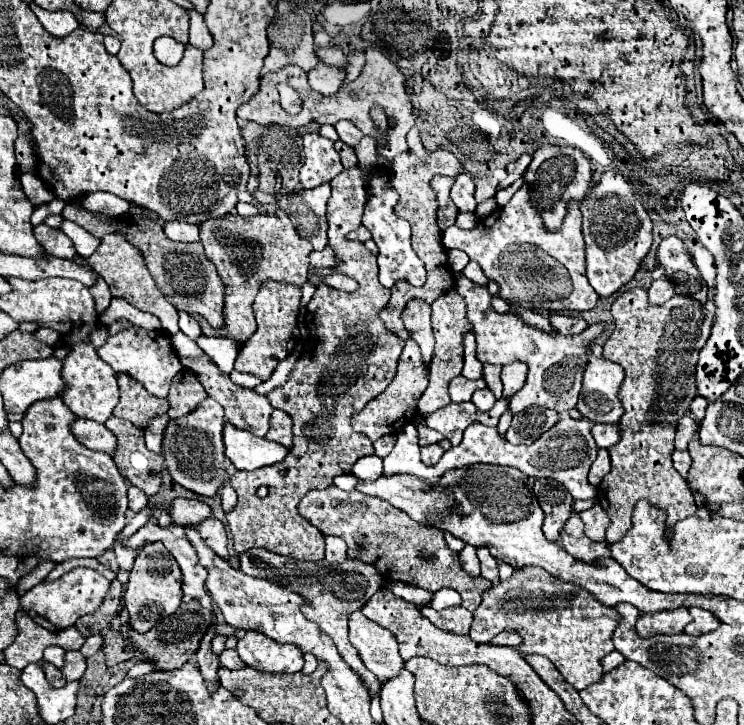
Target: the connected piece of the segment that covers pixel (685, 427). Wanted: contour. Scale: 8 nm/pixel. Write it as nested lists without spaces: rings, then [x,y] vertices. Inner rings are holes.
[[[686,413],[684,417],[680,417],[680,421],[678,421],[678,431],[676,431],[676,441],[674,441],[676,449],[684,451],[696,431],[698,431],[698,425],[696,425],[696,419],[692,417],[692,413]]]

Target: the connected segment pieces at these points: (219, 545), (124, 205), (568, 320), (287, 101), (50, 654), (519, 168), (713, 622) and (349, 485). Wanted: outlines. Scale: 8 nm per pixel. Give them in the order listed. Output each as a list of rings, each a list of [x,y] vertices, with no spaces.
[[[208,517],[200,523],[200,535],[218,557],[228,559],[228,537],[222,521],[218,521],[216,517]]]
[[[88,193],[82,199],[82,205],[88,211],[102,211],[102,213],[108,213],[112,217],[120,217],[130,209],[128,201],[118,199],[116,195],[110,195],[110,193]]]
[[[552,315],[550,323],[554,331],[560,335],[576,335],[588,327],[588,323],[582,317],[564,317],[564,315]]]
[[[283,84],[281,105],[288,113],[298,113],[300,111],[300,97],[296,95],[296,91],[292,91],[292,87]]]
[[[50,645],[50,647],[44,649],[44,659],[50,661],[50,663],[52,663],[52,659],[54,659],[54,665],[56,665],[58,669],[62,669],[62,665],[64,665],[64,653],[66,653],[66,651],[64,651],[62,647]]]
[[[522,155],[516,163],[514,163],[514,169],[508,173],[508,177],[504,179],[504,181],[500,181],[500,185],[498,185],[498,189],[504,189],[504,187],[508,187],[508,185],[512,185],[514,181],[518,181],[522,175],[524,175],[524,171],[528,169],[528,165],[530,165],[530,161],[532,161],[532,155]]]
[[[692,607],[690,609],[690,615],[692,615],[692,621],[688,623],[688,627],[684,629],[686,633],[694,633],[694,635],[700,635],[700,633],[710,633],[714,629],[720,627],[720,619],[706,611],[706,609],[698,609],[698,607]]]
[[[344,473],[344,475],[338,475],[338,477],[334,479],[334,485],[336,485],[338,489],[346,489],[346,491],[354,489],[358,483],[360,483],[360,479],[358,479],[356,475],[352,475],[352,473]]]

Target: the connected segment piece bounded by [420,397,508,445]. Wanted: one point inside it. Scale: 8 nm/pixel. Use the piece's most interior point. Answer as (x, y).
(451, 421)

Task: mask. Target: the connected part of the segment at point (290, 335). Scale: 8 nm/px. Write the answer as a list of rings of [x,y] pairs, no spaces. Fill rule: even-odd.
[[[266,281],[262,285],[260,293],[254,299],[254,317],[256,317],[258,329],[244,343],[244,347],[240,347],[236,363],[234,363],[236,371],[250,373],[250,375],[258,377],[260,381],[266,381],[272,375],[272,371],[276,369],[276,365],[284,357],[288,357],[288,353],[294,351],[294,347],[300,339],[298,319],[296,319],[300,297],[302,297],[302,291],[300,291],[300,287],[294,287],[294,285],[280,285],[276,281]]]

